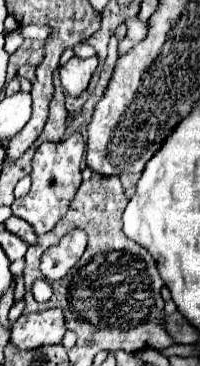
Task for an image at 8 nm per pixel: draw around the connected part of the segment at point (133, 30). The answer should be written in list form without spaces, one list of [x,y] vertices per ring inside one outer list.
[[[128,18],[126,20],[126,26],[128,26],[128,34],[126,38],[118,44],[118,54],[126,54],[130,48],[134,48],[138,42],[142,42],[146,38],[146,32],[148,32],[148,24],[142,22],[140,18]]]

